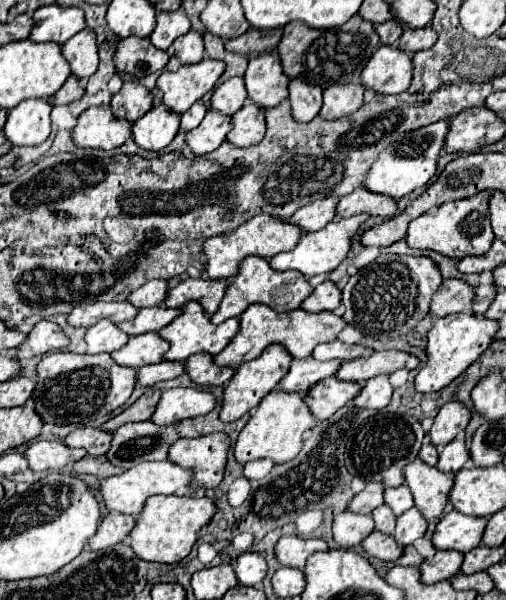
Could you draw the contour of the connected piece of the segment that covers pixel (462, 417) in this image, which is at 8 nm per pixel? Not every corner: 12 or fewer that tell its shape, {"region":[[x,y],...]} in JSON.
{"region":[[458,401],[440,407],[430,429],[438,449],[456,439],[470,421]]}

